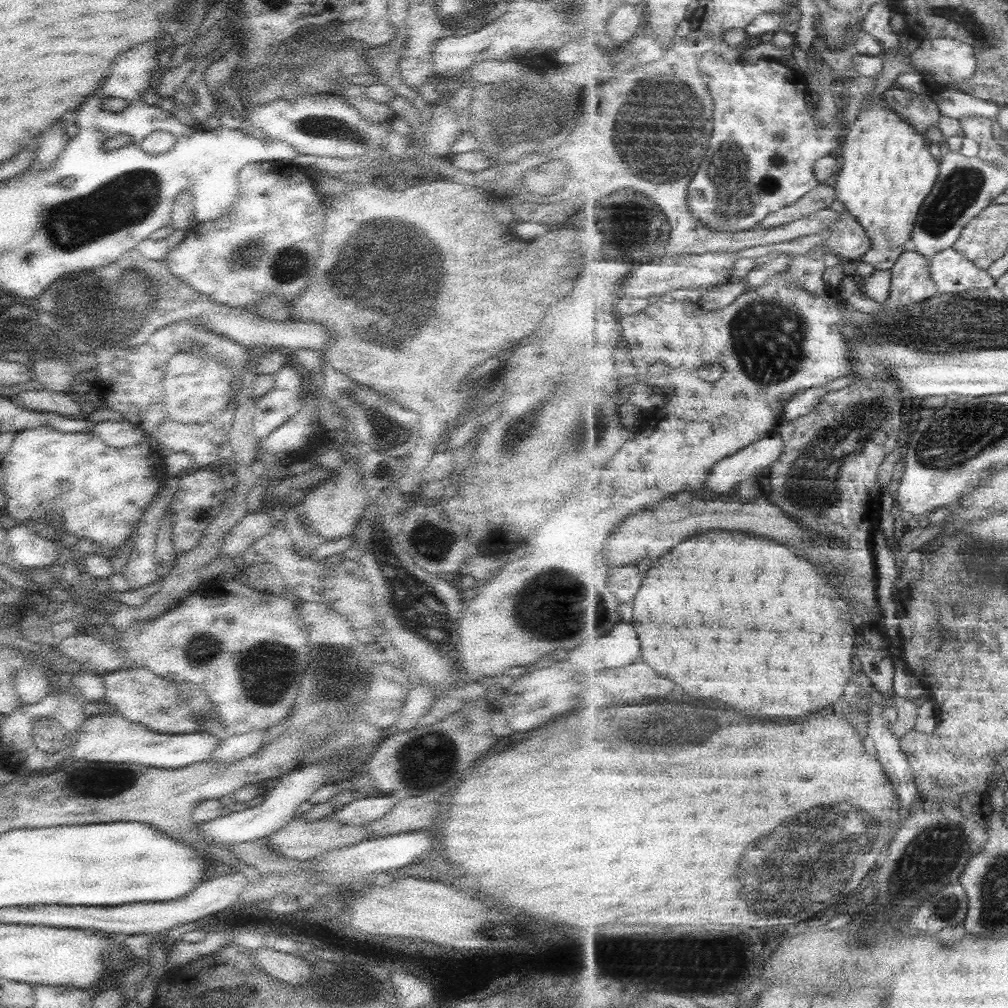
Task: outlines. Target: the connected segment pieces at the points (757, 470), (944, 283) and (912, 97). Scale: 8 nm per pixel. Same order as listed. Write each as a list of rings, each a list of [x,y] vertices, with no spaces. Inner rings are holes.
[[[773,432],[762,440],[742,449],[738,454],[729,456],[716,463],[712,475],[706,481],[706,488],[725,496],[734,486],[759,477],[771,467],[787,450],[786,442],[780,433]]]
[[[954,247],[940,252],[931,261],[931,270],[939,294],[964,294],[974,289],[990,289],[997,286],[997,279],[979,268]]]
[[[898,87],[888,90],[883,96],[892,109],[898,111],[904,119],[911,121],[920,132],[926,133],[931,126],[937,126],[943,112],[934,97],[910,89]]]

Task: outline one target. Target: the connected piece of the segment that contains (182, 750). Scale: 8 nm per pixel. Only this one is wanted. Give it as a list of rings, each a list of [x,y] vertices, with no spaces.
[[[114,709],[91,715],[82,723],[79,740],[70,760],[84,760],[94,763],[140,764],[147,768],[176,769],[211,758],[220,740],[208,732],[164,735],[155,733],[144,724],[132,722]]]

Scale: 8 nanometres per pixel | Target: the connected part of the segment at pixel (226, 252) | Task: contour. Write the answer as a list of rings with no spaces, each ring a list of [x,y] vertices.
[[[267,160],[246,164],[239,172],[238,178],[238,200],[234,204],[234,208],[230,210],[230,216],[220,218],[218,220],[208,220],[208,222],[196,223],[191,229],[186,231],[184,239],[180,241],[168,253],[167,264],[173,276],[176,276],[181,282],[188,284],[198,293],[210,296],[212,300],[219,304],[226,304],[230,307],[256,307],[268,293],[270,295],[278,294],[282,296],[286,305],[294,305],[295,297],[303,290],[307,289],[309,280],[315,272],[315,265],[320,258],[320,236],[324,230],[324,220],[326,220],[328,200],[318,195],[314,176],[309,173],[305,167],[285,160]]]

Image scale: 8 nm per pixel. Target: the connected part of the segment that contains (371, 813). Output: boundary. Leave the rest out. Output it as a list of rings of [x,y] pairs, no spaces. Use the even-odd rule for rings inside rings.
[[[366,796],[353,800],[340,810],[334,812],[331,817],[340,820],[342,824],[364,824],[381,819],[394,804],[397,804],[402,796]]]

